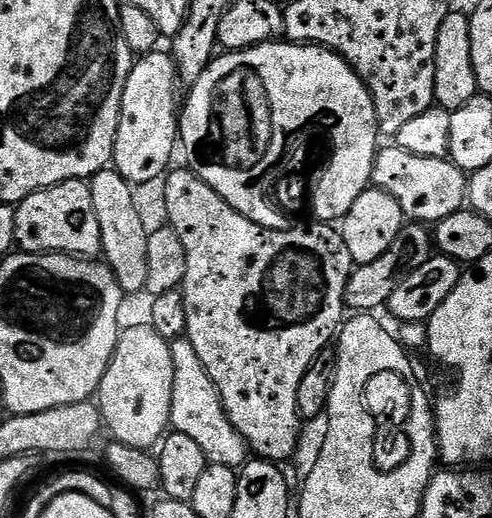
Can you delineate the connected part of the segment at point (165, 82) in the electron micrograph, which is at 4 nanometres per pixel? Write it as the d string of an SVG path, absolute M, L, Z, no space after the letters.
M154 52L140 55L134 61L131 72L127 76L127 84L123 88L123 104L119 116L119 128L115 136L112 169L117 170L130 184L137 182L153 182L162 177L170 169L169 161L173 158L173 149L179 146L179 98L177 102L176 90L179 90L177 66L168 53Z

